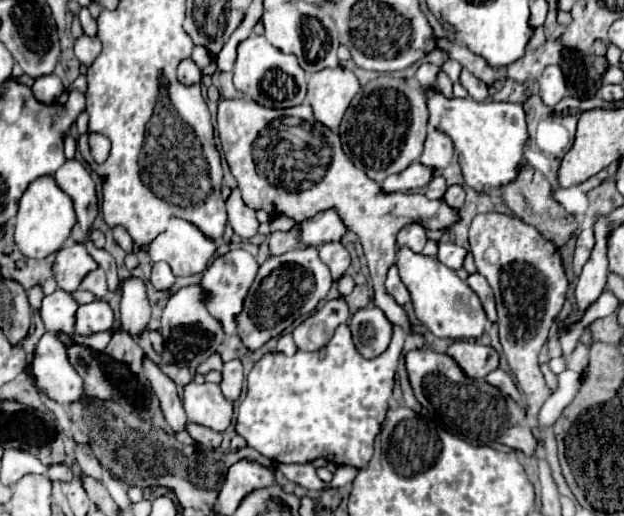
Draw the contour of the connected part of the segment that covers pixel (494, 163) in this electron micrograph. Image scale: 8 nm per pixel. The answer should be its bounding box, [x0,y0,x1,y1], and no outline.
[428,91,528,193]

